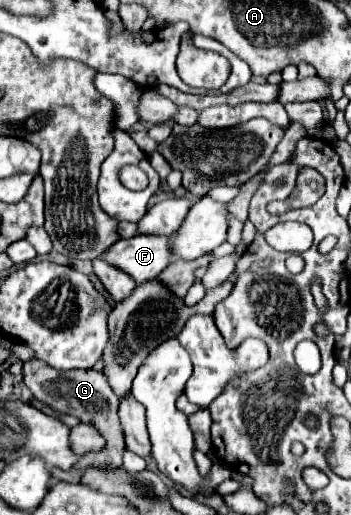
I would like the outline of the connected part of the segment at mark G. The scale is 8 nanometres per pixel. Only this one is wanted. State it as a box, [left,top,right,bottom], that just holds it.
[24,360,126,484]

